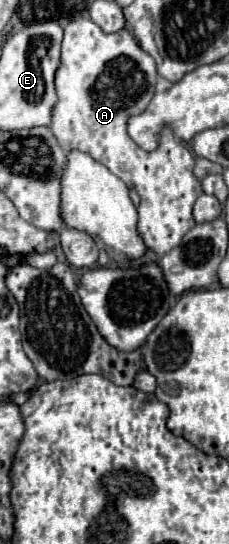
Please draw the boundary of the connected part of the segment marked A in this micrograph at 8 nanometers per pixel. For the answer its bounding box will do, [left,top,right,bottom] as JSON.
[50,18,202,256]

